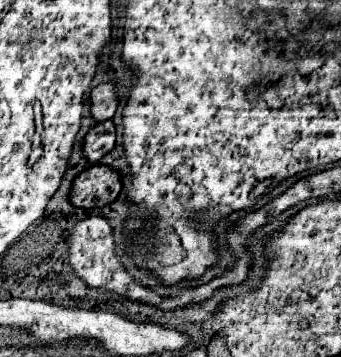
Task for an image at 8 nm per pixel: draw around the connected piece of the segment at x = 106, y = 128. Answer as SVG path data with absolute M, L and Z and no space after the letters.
M111 120L95 124L83 140L83 156L95 164L115 146L115 126Z

